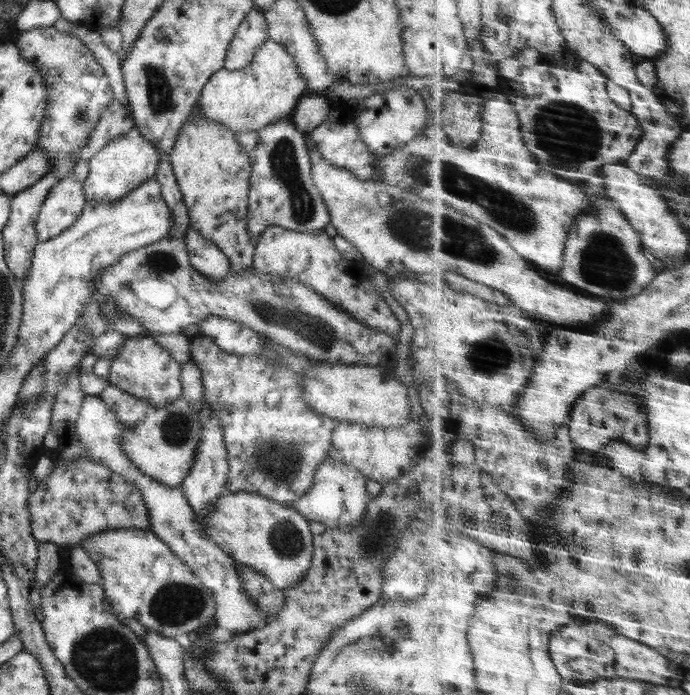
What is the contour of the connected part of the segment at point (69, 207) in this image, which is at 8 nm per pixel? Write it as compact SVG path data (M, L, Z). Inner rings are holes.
M73 177L62 178L58 184L54 184L42 203L35 225L39 242L56 238L62 230L74 224L82 214L85 198L83 184Z

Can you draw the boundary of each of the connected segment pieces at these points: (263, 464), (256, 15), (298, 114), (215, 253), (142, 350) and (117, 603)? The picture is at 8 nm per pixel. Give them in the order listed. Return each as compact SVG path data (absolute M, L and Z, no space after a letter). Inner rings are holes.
M200 335L190 340L189 362L198 366L204 374L202 385L205 387L205 400L203 402L210 405L224 432L224 445L226 445L229 464L225 490L258 493L262 497L291 506L308 489L313 488L314 473L318 465L333 453L332 433L336 421L324 414L316 414L310 406L305 404L303 398L302 371L318 360L306 358L268 338L266 338L266 349L278 351L280 362L272 364L270 360L266 362L256 354L230 354L214 344L210 337ZM272 391L278 391L282 398L277 406L269 408L265 402L266 395Z
M253 8L246 14L246 18L242 19L230 42L224 68L229 71L246 68L266 39L268 34L264 15Z
M324 94L303 96L290 115L296 128L302 133L311 133L318 124L322 124L328 114L332 102Z
M198 229L186 230L184 236L190 263L200 274L213 282L220 282L231 272L231 260L222 253L214 241L204 239Z
M138 335L126 340L122 350L111 362L109 382L133 395L136 399L150 404L152 408L166 408L183 396L180 378L181 364L160 346L158 342L146 335Z
M134 528L102 531L98 534L90 534L87 539L76 544L78 545L86 550L86 554L98 567L105 598L120 616L134 618L147 629L172 638L178 634L198 631L204 623L214 620L216 602L212 591L208 590L194 576L194 572L186 566L186 563L182 562L182 559L178 558L169 546L151 531Z

